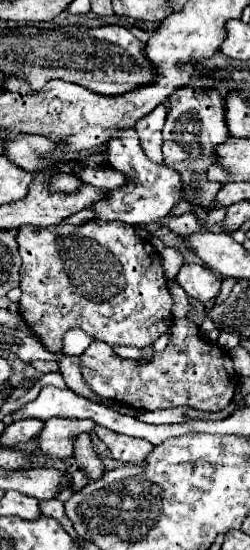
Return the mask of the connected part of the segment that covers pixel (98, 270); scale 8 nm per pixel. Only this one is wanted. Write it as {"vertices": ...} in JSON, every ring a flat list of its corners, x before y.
{"vertices":[[112,221,112,223,82,223,82,225,54,225,54,227,32,227,32,225,24,225,18,229,18,245,20,245,20,257,22,257,22,267,20,267,20,289,22,289,22,297,20,297,20,315,22,319,30,325,30,331,38,337,38,341,44,345,44,349,48,349,50,353,60,353,62,351,62,339,64,333,70,329,82,329,84,333,88,333,92,339,96,341,104,341,110,347,150,347,162,333,166,333,172,327,172,295,168,291,168,279,164,275,162,269,162,261,158,251,152,247,152,243,148,239,140,239,134,235,134,227,128,223,120,223,120,221]]}

